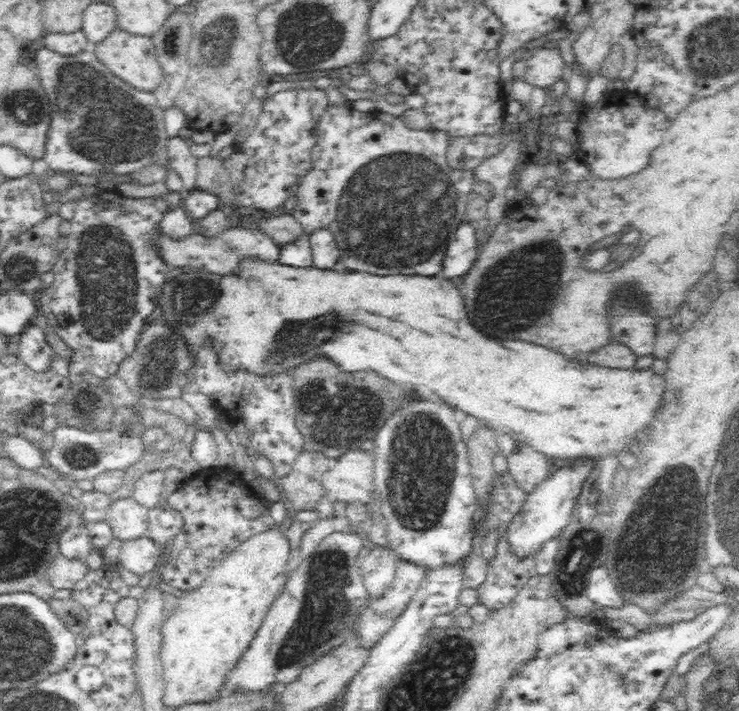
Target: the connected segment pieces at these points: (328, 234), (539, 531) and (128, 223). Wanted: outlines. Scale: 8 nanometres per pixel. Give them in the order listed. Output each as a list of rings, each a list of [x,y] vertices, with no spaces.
[[[319,227],[309,233],[309,246],[313,266],[330,270],[340,259],[340,251],[332,231],[328,227]]]
[[[578,460],[574,466],[562,465],[551,471],[548,478],[539,482],[527,495],[520,512],[512,516],[505,534],[512,553],[518,559],[538,556],[543,544],[555,537],[558,538],[562,530],[571,522],[572,510],[579,501],[578,497],[582,494],[582,486],[590,470],[594,470],[594,464],[590,460]]]
[[[128,189],[115,190],[115,191],[103,191],[98,194],[90,195],[88,198],[84,198],[79,203],[77,209],[70,211],[68,224],[70,225],[69,232],[66,233],[67,247],[63,251],[58,251],[56,260],[51,266],[51,272],[54,277],[54,281],[45,288],[46,294],[42,295],[40,302],[38,302],[40,315],[46,316],[48,322],[50,322],[49,328],[54,328],[54,331],[61,337],[61,340],[71,349],[71,357],[68,362],[69,372],[75,373],[86,377],[90,374],[102,380],[106,380],[109,377],[117,376],[118,364],[122,362],[122,358],[130,356],[134,346],[136,346],[136,340],[139,338],[139,331],[142,330],[142,324],[144,319],[148,318],[157,306],[160,304],[161,294],[163,293],[163,286],[168,274],[168,264],[163,260],[157,248],[157,238],[161,232],[161,220],[170,212],[170,204],[162,198],[134,198]]]

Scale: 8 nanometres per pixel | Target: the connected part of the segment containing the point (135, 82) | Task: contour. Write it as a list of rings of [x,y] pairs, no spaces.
[[[113,30],[108,38],[102,42],[93,44],[95,57],[98,56],[100,62],[104,62],[110,72],[114,72],[116,76],[120,76],[124,82],[128,82],[134,88],[146,90],[152,93],[152,90],[158,88],[158,84],[162,82],[162,68],[160,62],[156,58],[156,47],[151,37],[136,36],[136,34],[128,34],[125,30]]]

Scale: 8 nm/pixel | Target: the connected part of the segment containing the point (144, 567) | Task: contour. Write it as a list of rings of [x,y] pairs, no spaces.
[[[147,536],[122,542],[118,563],[138,576],[156,566],[161,549]]]

